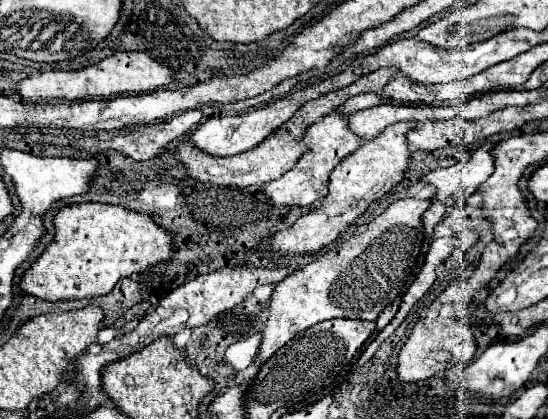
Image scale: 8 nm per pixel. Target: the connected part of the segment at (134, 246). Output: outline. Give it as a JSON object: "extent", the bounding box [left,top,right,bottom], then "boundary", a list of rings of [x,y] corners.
{"extent":[20,203,172,301],"boundary":[[[104,203],[66,205],[54,215],[54,239],[24,271],[20,289],[44,301],[106,295],[118,279],[170,259],[172,237],[142,213]]]}

